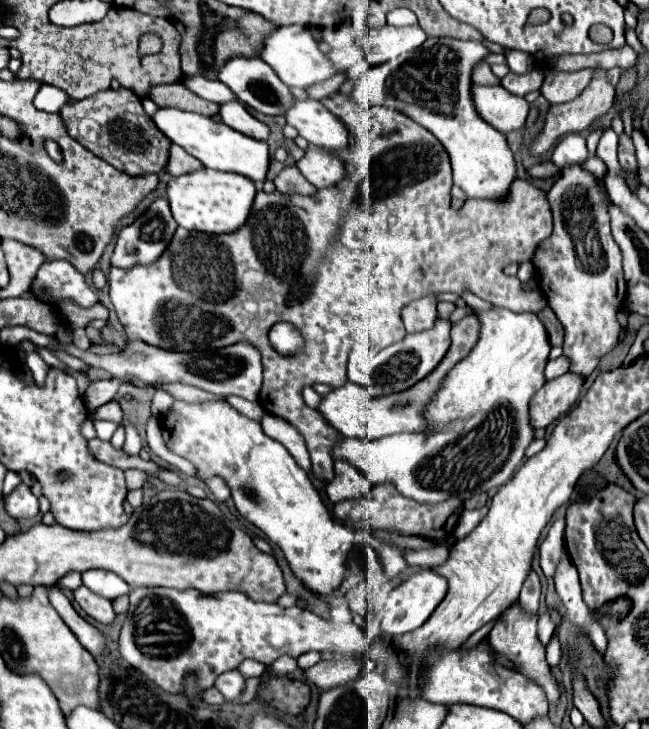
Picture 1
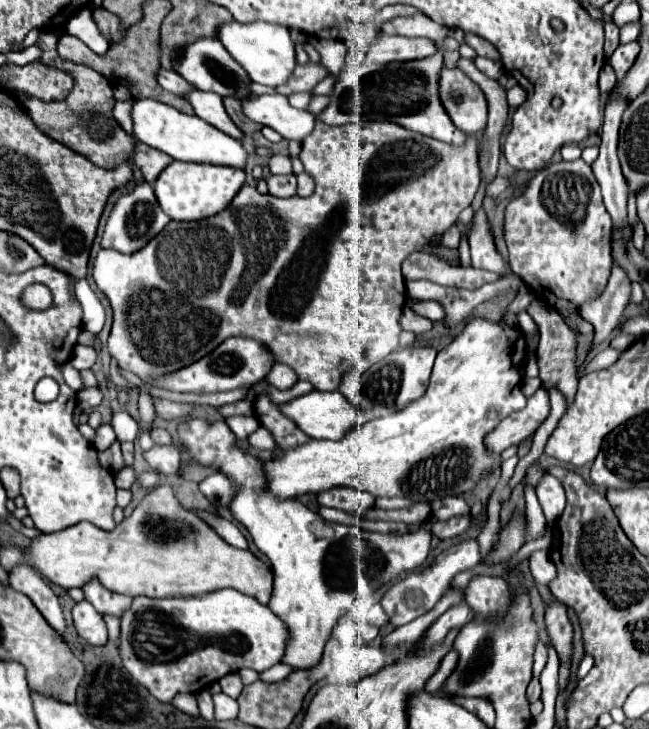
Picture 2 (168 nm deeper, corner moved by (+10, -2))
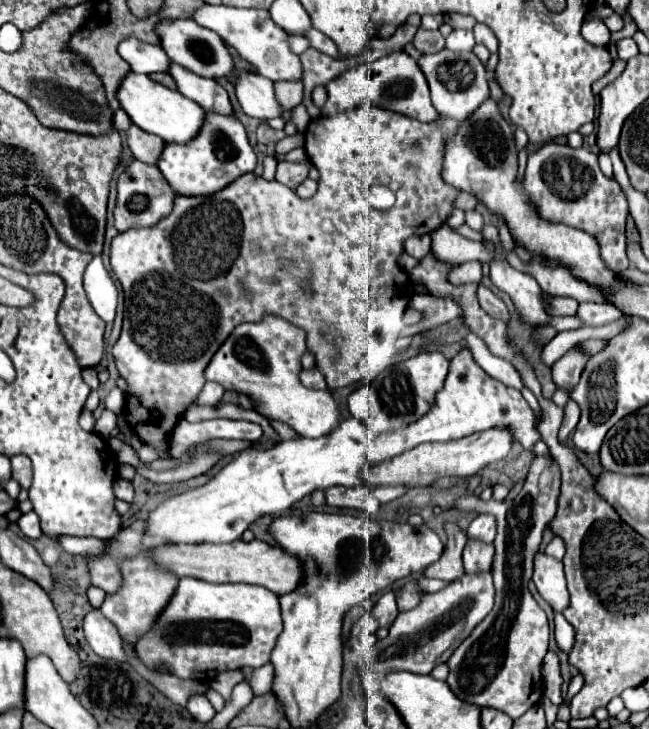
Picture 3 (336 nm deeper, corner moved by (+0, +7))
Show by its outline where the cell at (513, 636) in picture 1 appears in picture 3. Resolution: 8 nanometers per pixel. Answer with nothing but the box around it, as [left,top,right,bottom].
[464,542,492,574]

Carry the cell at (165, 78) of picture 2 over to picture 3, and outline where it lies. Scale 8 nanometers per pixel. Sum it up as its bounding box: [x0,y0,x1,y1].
[118,38,172,74]

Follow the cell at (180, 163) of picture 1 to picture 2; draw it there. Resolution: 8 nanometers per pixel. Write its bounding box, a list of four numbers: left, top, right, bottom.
[132,143,172,185]

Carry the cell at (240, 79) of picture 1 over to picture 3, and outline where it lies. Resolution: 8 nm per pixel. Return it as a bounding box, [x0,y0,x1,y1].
[158,20,234,78]

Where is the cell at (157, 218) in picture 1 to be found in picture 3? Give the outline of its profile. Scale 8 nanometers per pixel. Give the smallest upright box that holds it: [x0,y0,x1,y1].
[114,160,174,232]

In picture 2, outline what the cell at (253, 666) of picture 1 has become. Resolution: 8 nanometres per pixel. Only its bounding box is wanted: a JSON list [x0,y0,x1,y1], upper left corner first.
[218,673,242,699]

